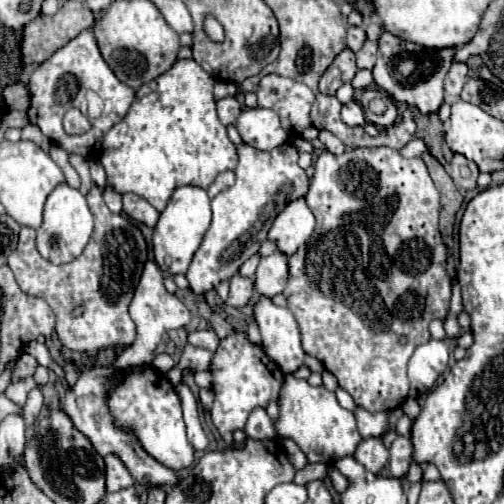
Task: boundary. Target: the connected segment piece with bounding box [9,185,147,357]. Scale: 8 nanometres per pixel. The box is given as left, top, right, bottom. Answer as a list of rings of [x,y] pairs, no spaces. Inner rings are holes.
[[[91,187],[87,203],[95,217],[95,231],[77,259],[63,265],[43,259],[35,247],[35,229],[23,227],[19,233],[19,245],[9,257],[9,267],[25,293],[41,297],[49,303],[57,317],[55,331],[63,347],[71,351],[85,351],[95,357],[109,345],[129,347],[135,341],[137,331],[133,319],[129,317],[129,303],[147,261],[147,243],[137,225],[133,225],[125,215],[109,211],[103,201],[101,187]],[[77,305],[83,307],[81,315],[73,313]]]

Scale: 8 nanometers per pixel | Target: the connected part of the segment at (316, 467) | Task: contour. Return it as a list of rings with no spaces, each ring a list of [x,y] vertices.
[[[311,463],[311,465],[307,465],[305,469],[297,471],[293,481],[295,481],[297,485],[307,485],[307,481],[325,479],[327,473],[329,473],[329,467],[327,467],[327,465],[323,465],[323,463]]]

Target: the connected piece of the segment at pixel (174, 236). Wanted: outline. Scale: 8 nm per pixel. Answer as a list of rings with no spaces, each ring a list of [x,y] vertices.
[[[179,187],[167,207],[161,211],[161,217],[155,225],[155,233],[153,233],[153,251],[155,251],[155,261],[157,265],[169,273],[169,275],[177,275],[177,273],[187,273],[187,267],[195,255],[195,251],[199,249],[203,235],[211,223],[211,207],[209,207],[209,195],[205,189],[201,187]]]

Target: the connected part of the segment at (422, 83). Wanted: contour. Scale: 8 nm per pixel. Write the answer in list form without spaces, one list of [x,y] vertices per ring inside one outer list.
[[[389,31],[379,37],[379,53],[373,69],[375,83],[395,101],[417,107],[421,113],[437,113],[443,103],[443,77],[453,63],[453,49],[427,49],[411,41],[403,41]]]

